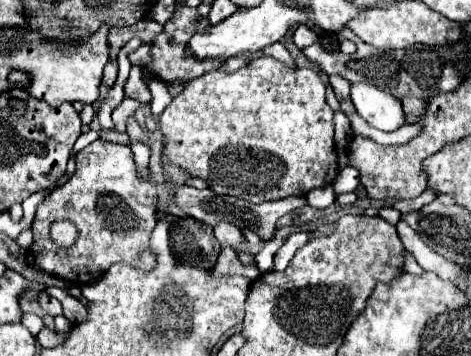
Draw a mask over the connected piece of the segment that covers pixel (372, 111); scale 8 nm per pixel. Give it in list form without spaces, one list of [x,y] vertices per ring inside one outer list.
[[[368,84],[352,86],[352,102],[356,112],[368,122],[368,126],[378,130],[398,130],[404,124],[402,104],[384,90]]]

